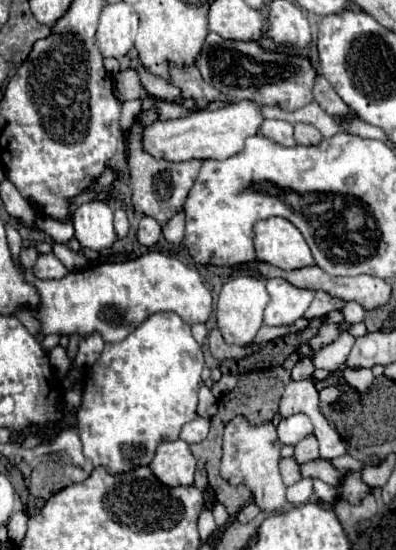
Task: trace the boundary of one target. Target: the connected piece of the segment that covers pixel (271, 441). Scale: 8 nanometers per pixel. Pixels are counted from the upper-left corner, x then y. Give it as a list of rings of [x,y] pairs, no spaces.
[[[237,415],[233,421],[227,423],[223,433],[223,459],[221,471],[225,471],[225,479],[231,485],[245,485],[251,489],[255,505],[261,511],[271,513],[285,505],[285,483],[279,473],[279,459],[281,459],[281,441],[277,437],[277,427],[267,421],[261,425],[251,425],[243,415]]]

